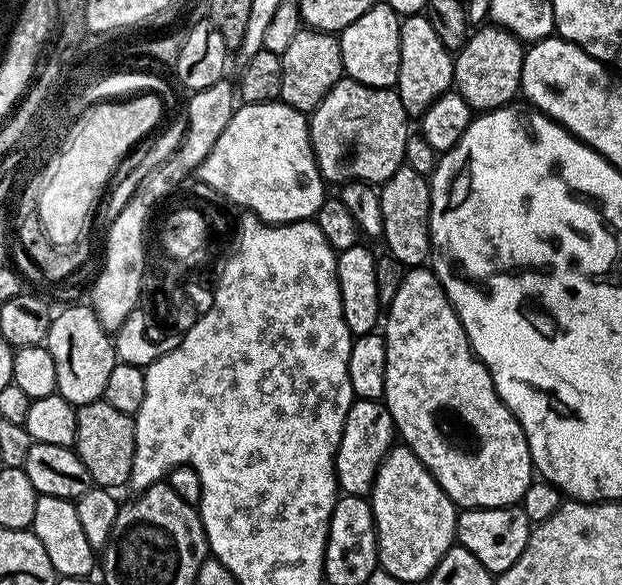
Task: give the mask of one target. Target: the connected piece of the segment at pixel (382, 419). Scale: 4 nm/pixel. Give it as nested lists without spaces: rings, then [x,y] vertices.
[[[352,400],[335,457],[338,488],[344,494],[353,497],[367,497],[371,492],[371,485],[375,481],[379,464],[396,441],[395,424],[382,400]]]

